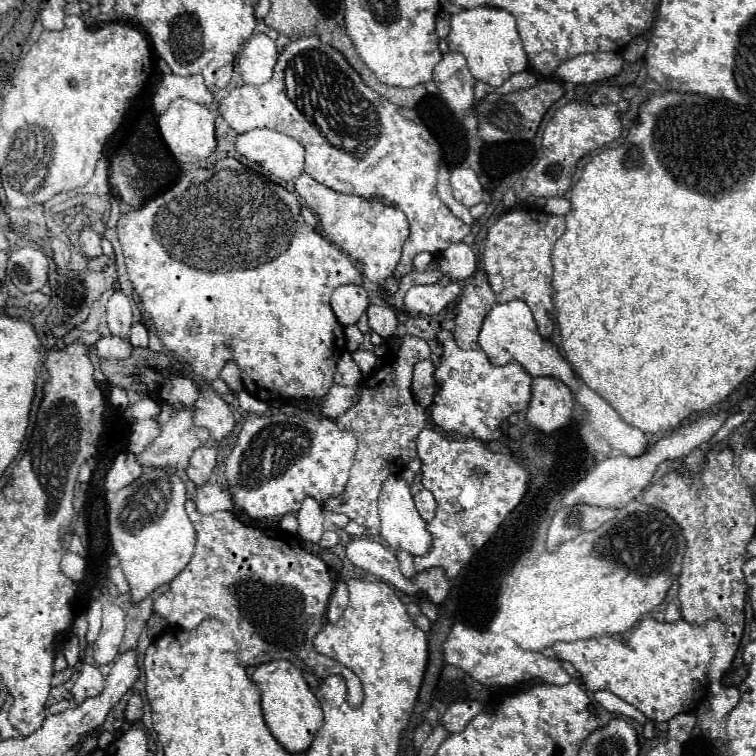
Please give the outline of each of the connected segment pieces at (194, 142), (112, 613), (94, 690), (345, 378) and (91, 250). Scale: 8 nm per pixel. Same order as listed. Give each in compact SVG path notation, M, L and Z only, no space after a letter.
M176 99L170 103L166 113L158 119L160 133L170 147L172 155L180 163L196 163L202 159L208 159L216 149L216 137L214 137L214 115L200 103L188 101L188 99Z
M120 607L104 609L102 629L94 643L94 661L98 665L112 663L120 651L124 637L124 611Z
M82 665L80 671L78 671L78 677L74 681L74 687L72 687L72 697L76 703L82 703L84 699L88 697L96 697L100 695L104 689L104 677L102 673L98 671L98 667L94 665Z
M344 353L338 361L338 369L336 369L336 375L334 375L334 383L336 385L344 385L344 387L354 387L358 385L362 379L362 373L358 369L358 365L354 363L352 355L350 353Z
M86 227L86 229L82 229L82 233L80 233L80 247L82 247L82 251L86 253L86 257L98 257L98 255L102 255L102 249L100 249L100 235L98 233L94 233L90 227Z

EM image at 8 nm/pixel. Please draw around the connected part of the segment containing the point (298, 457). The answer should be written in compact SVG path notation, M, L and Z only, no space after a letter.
M290 413L250 415L242 425L236 447L226 459L228 489L232 493L234 503L250 519L282 517L288 513L296 513L304 497L316 497L320 503L324 503L328 497L342 493L348 481L354 453L356 453L356 437L348 431L338 429L338 425L328 417L312 419L306 415L290 415Z

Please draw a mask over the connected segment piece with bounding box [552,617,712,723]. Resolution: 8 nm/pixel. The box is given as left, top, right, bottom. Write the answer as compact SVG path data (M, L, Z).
M652 617L636 625L636 643L602 635L586 641L556 643L552 649L560 661L570 661L582 673L588 691L612 691L656 723L696 709L712 657L706 627L694 627L686 621L660 623Z

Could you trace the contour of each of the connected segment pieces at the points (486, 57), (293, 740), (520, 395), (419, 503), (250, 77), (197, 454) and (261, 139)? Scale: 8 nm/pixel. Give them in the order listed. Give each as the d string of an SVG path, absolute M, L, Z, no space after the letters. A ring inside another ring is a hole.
M474 7L452 15L448 45L450 51L458 51L466 57L468 69L478 81L484 81L492 87L500 87L510 75L528 69L528 57L522 49L522 41L516 31L516 21L504 9Z
M270 661L270 663L262 663L254 671L252 681L262 691L262 711L264 711L266 725L270 733L274 735L274 739L292 755L306 751L316 731L322 727L324 717L322 717L320 701L310 691L308 683L302 677L302 671L290 661Z
M440 331L438 341L444 347L444 355L434 373L438 389L434 395L432 421L448 433L474 435L482 441L498 439L500 423L514 411L524 411L528 407L532 377L516 361L498 367L492 365L488 355L480 349L460 349L450 331Z
M422 489L420 493L414 495L414 501L416 501L416 509L420 511L420 515L430 521L434 519L434 513L436 513L436 501L434 501L434 495L428 491L428 489Z
M266 33L252 35L240 55L238 55L238 69L242 81L246 85L262 85L272 77L272 69L278 59L278 49L274 41Z
M202 445L194 451L186 473L196 483L196 487L202 487L204 483L208 483L214 465L216 465L216 449L212 445Z
M252 129L238 135L236 149L248 161L262 165L284 181L296 179L304 167L304 147L296 139L272 129Z

